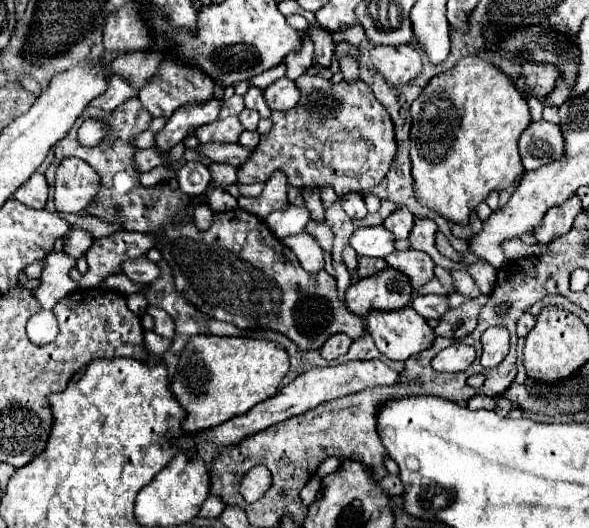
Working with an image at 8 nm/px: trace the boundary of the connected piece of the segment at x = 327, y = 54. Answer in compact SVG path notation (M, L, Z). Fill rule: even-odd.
M316 23L310 25L310 33L312 33L312 41L314 41L314 49L316 49L316 57L314 61L328 69L332 63L332 51L334 51L334 41L332 37L328 37L328 33L324 33L324 29L316 29Z

